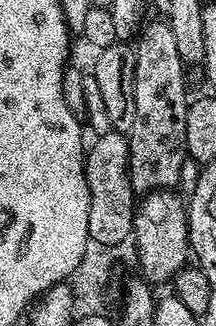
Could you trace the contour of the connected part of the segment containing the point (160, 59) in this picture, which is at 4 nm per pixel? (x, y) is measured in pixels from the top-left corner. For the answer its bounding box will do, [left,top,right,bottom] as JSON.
[128,20,190,195]

